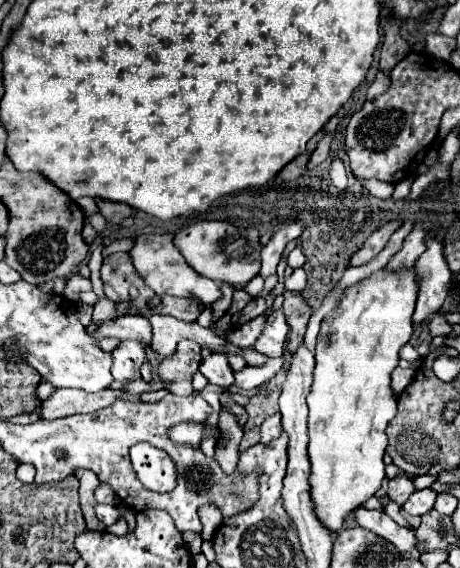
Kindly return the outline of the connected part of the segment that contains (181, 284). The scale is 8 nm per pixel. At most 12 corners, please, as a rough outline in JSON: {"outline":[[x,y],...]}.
{"outline":[[172,232],[138,236],[130,256],[158,296],[222,296],[190,270]]}

